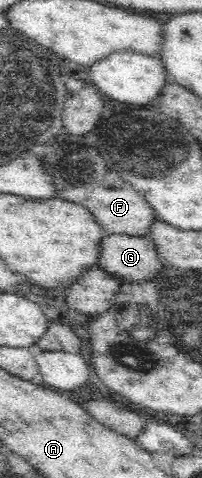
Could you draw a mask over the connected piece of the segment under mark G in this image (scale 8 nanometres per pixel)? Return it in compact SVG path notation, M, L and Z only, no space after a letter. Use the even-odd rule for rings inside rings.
M105 234L98 248L98 266L120 280L152 279L163 266L158 261L156 245L147 236Z

